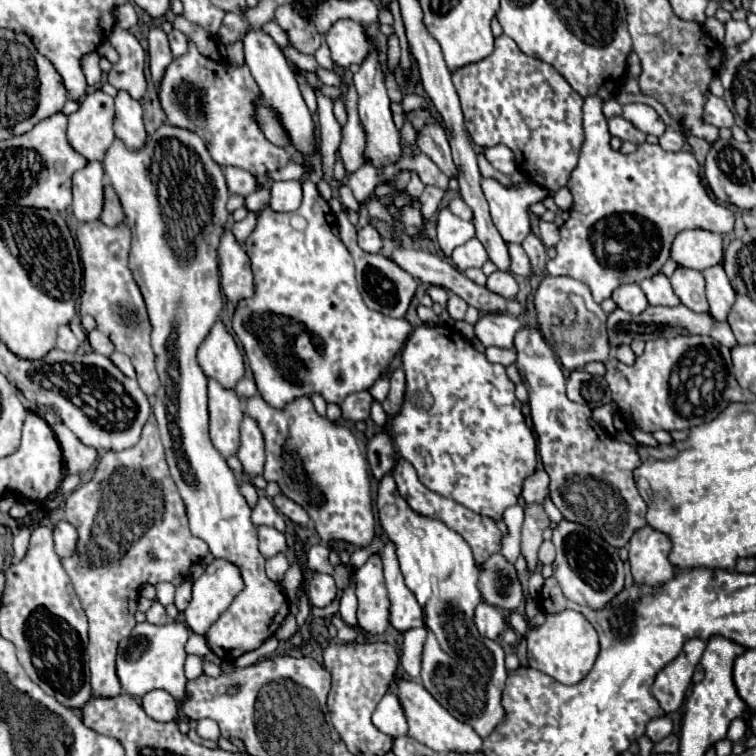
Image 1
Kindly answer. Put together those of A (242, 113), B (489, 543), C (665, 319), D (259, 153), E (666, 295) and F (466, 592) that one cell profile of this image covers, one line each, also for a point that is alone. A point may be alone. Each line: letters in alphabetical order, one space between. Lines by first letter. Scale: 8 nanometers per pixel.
A D
B
C
E
F

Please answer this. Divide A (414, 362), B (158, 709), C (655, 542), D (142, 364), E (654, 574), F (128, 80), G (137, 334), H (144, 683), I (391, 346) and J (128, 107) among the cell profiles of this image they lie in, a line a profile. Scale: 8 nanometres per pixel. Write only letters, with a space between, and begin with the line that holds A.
A
B
C E
D G
F
H
I
J

